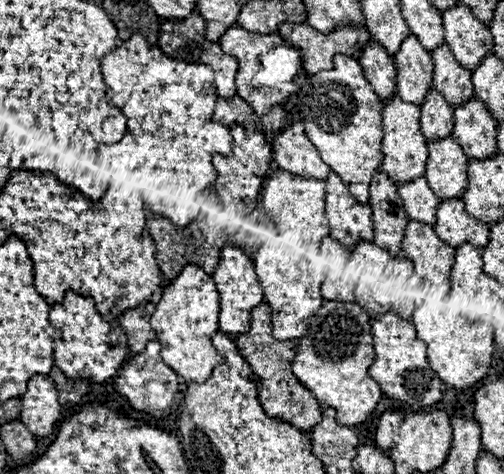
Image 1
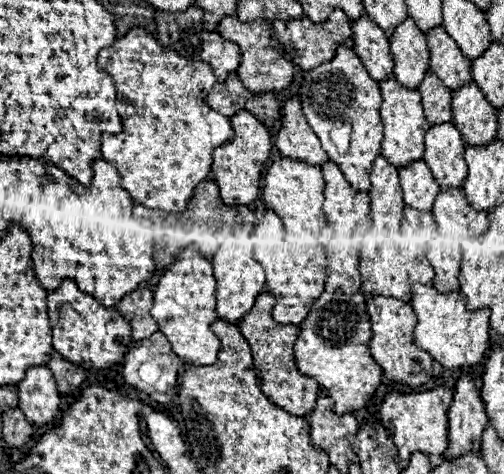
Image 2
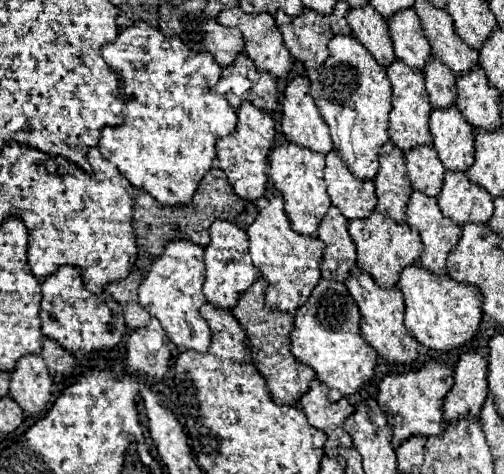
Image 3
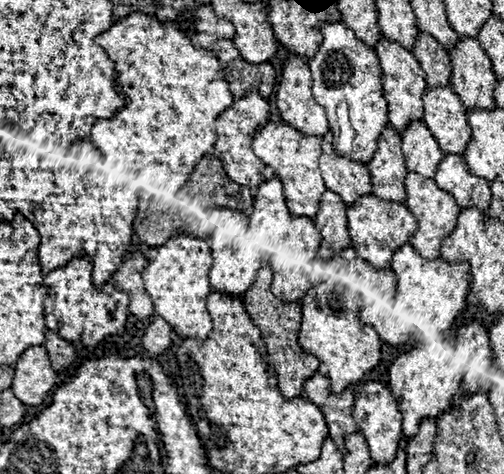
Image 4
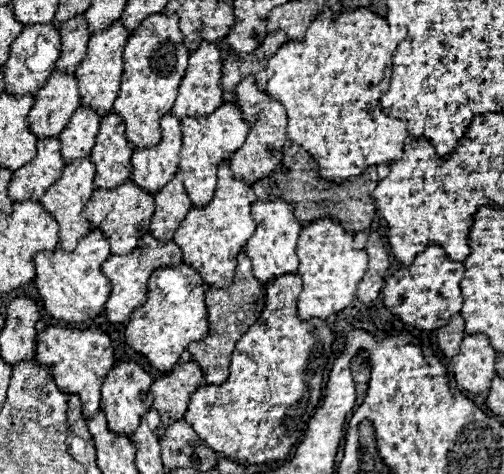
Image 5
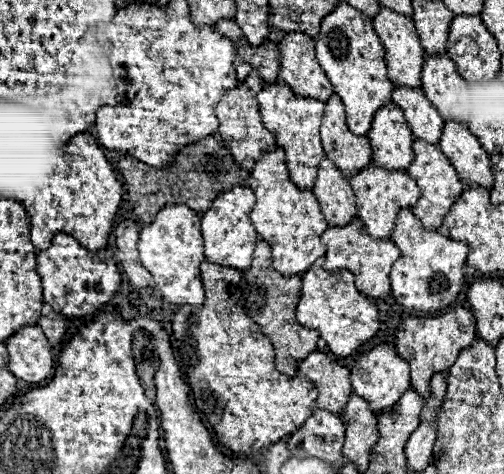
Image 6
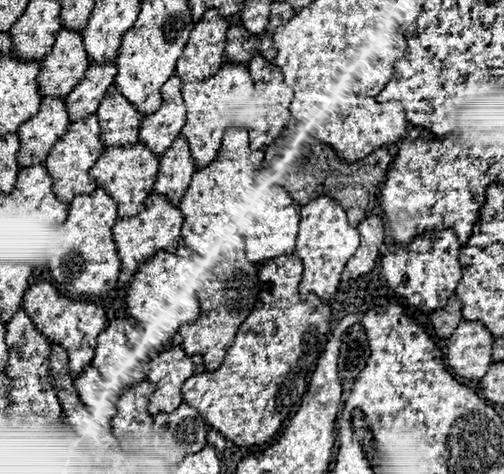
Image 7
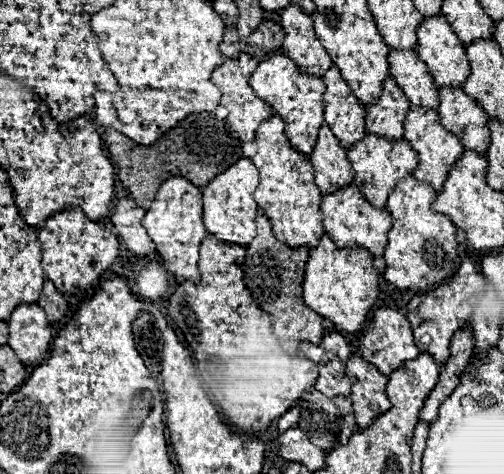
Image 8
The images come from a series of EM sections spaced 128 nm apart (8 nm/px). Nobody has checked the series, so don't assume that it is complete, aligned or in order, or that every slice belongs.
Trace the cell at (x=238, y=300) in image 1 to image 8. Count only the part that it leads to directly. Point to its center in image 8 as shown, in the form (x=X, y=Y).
(x=230, y=210)

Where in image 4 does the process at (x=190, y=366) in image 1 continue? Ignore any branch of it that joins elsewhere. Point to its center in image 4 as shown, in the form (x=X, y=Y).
(x=178, y=280)

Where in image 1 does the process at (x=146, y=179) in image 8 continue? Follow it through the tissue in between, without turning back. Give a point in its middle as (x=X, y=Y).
(x=201, y=244)

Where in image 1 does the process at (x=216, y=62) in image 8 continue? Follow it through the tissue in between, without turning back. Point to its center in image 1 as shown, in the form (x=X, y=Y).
(x=167, y=158)

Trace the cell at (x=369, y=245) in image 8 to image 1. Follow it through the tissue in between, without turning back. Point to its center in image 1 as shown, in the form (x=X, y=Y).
(x=401, y=367)

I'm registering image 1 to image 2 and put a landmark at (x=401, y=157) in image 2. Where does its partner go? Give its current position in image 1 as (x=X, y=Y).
(x=401, y=155)

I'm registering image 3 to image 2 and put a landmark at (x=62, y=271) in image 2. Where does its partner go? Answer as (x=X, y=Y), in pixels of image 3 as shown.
(x=56, y=270)

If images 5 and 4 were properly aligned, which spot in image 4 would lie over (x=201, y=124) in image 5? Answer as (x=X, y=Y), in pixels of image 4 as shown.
(x=298, y=122)

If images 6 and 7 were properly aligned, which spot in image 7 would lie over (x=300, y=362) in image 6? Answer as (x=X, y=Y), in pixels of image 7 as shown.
(x=199, y=368)

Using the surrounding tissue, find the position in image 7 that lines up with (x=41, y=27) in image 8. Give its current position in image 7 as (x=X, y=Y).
(x=458, y=33)

